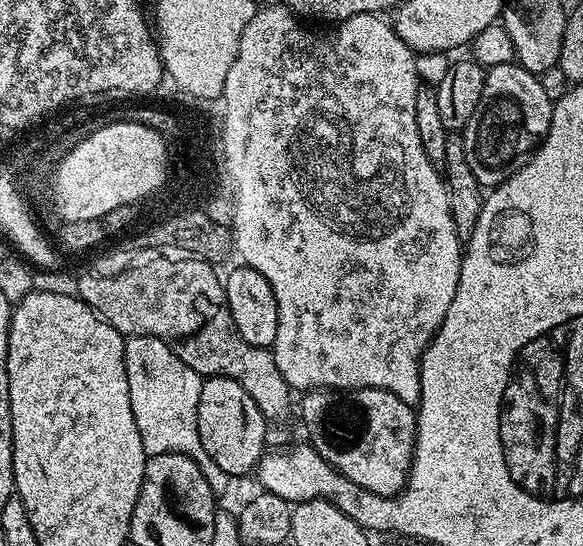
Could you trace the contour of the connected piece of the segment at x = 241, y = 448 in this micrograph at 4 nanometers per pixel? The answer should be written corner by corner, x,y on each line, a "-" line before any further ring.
207,377
203,380
198,404
200,443
204,451
208,451
212,463
218,464
220,471
224,471
232,479
238,479
245,473
253,474
267,448
266,428
266,416
252,399
252,395
248,395
248,391
240,387
240,383
227,377

